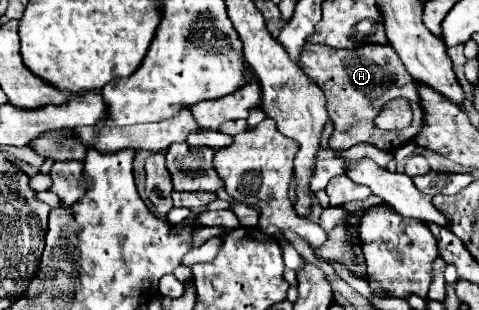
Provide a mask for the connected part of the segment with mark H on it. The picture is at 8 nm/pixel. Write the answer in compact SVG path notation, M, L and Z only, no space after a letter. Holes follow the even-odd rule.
M306 43L300 51L300 67L326 95L328 117L334 123L334 133L328 139L330 149L350 149L358 143L370 143L384 151L396 151L408 143L422 129L424 111L420 109L418 89L412 77L404 69L398 53L390 45L360 45L358 49L332 49L324 45ZM394 97L406 97L412 107L412 123L402 131L382 131L374 125L374 119L382 111L382 105Z

